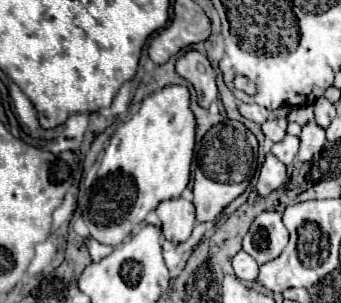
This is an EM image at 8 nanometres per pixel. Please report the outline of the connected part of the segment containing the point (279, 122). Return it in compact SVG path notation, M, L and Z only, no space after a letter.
M268 119L266 123L262 123L262 133L274 143L282 141L286 135L286 119Z

